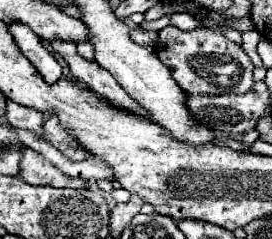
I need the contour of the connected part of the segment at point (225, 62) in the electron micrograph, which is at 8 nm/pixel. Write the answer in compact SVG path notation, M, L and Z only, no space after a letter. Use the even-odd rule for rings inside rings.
M166 26L162 32L158 32L156 52L162 64L170 68L178 86L188 94L244 94L254 84L254 66L242 46L208 28L186 32L176 26Z

